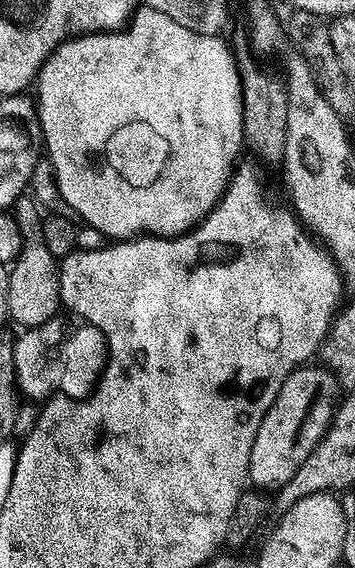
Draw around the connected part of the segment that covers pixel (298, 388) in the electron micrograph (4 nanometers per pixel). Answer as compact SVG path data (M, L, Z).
M298 367L285 376L279 387L279 395L275 395L275 403L271 403L267 415L263 415L263 423L259 423L259 431L251 447L247 478L254 490L284 490L285 485L291 483L291 475L295 475L295 471L303 467L303 463L325 434L327 413L325 417L324 411L316 409L313 404L331 396L334 386L331 384L330 374L324 368L309 368Z

